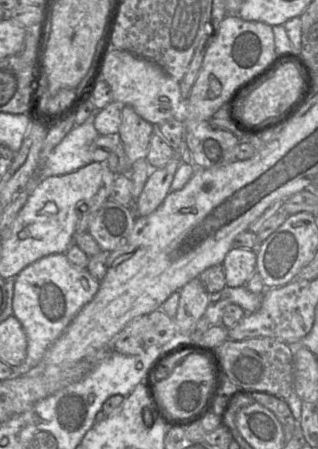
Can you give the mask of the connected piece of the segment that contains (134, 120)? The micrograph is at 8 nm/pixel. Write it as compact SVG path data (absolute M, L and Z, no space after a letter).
M121 107L118 137L131 165L140 159L146 159L153 133L154 126L142 119L132 107Z

